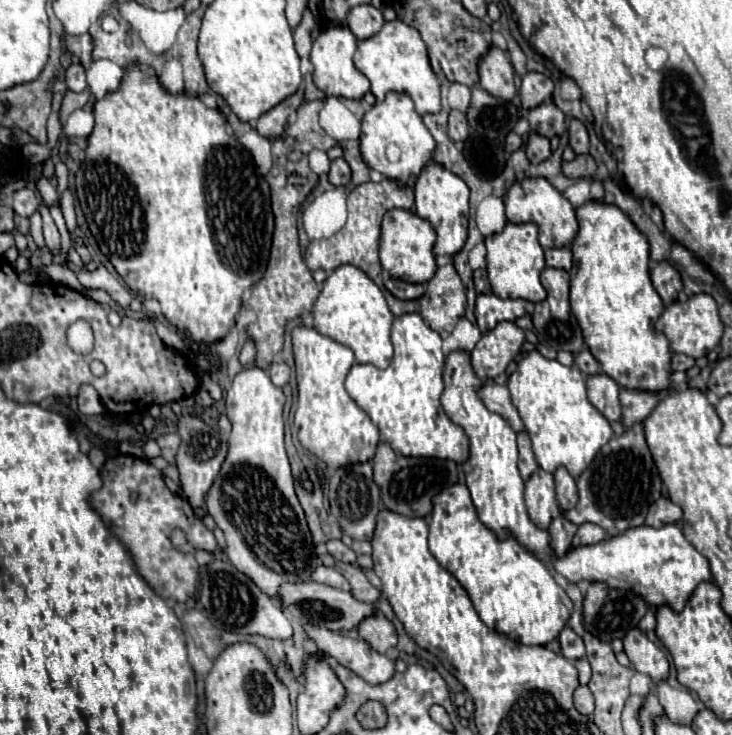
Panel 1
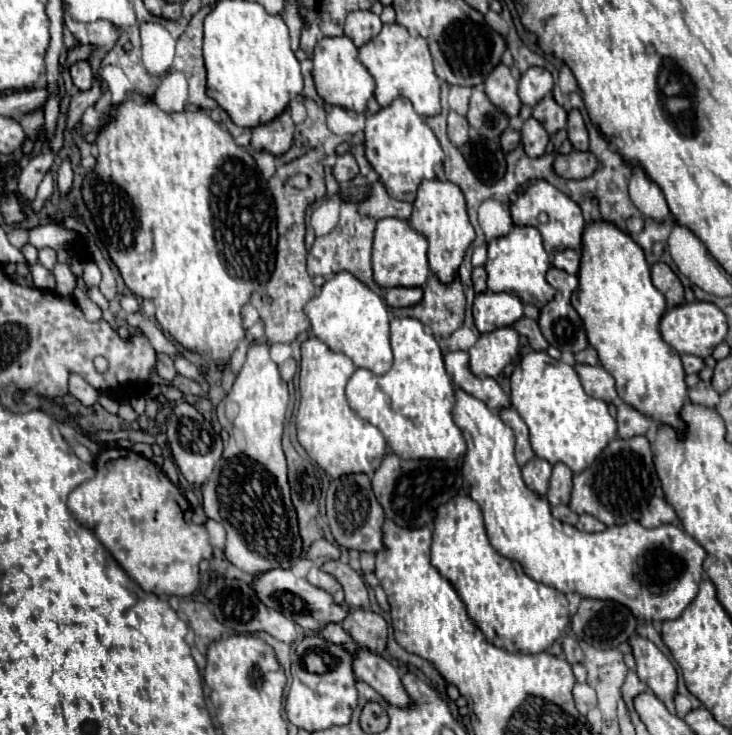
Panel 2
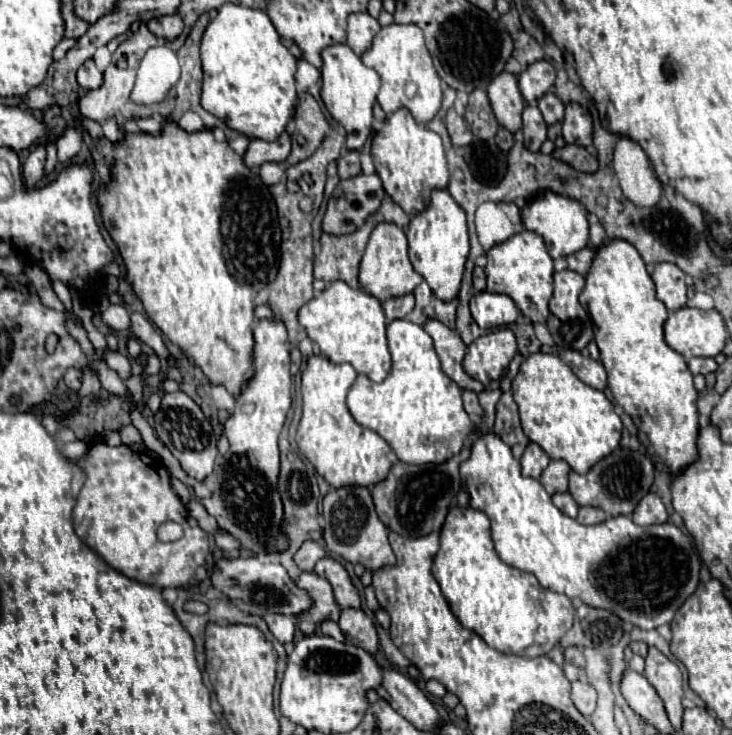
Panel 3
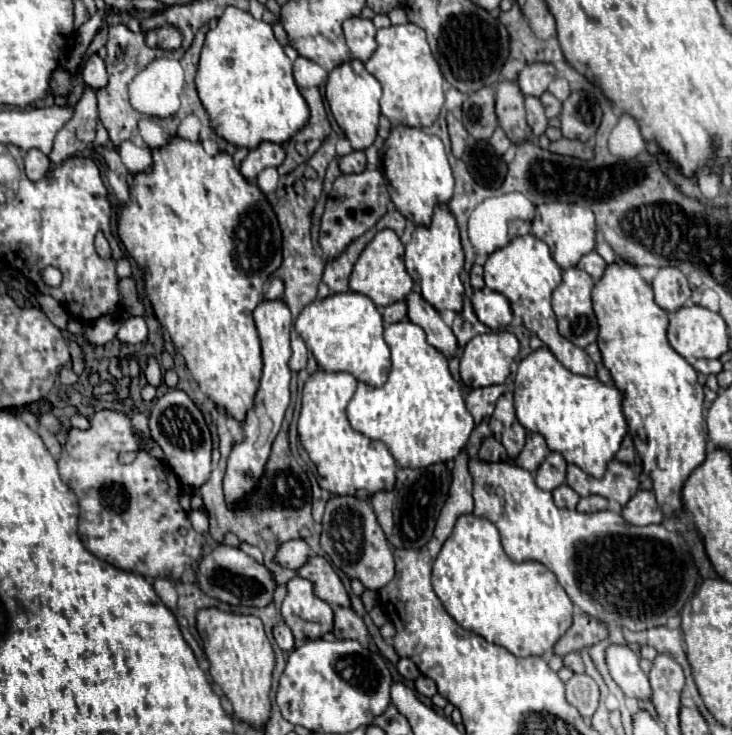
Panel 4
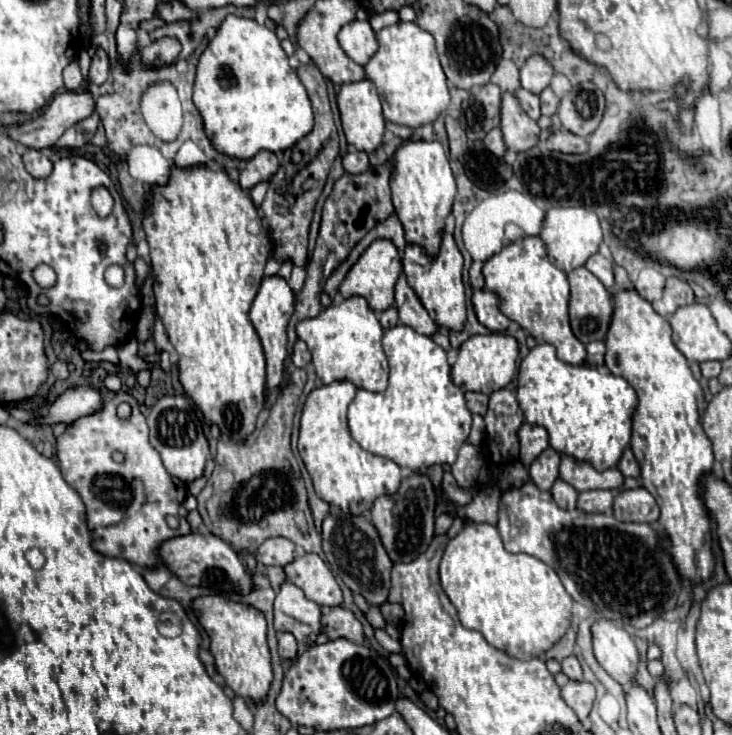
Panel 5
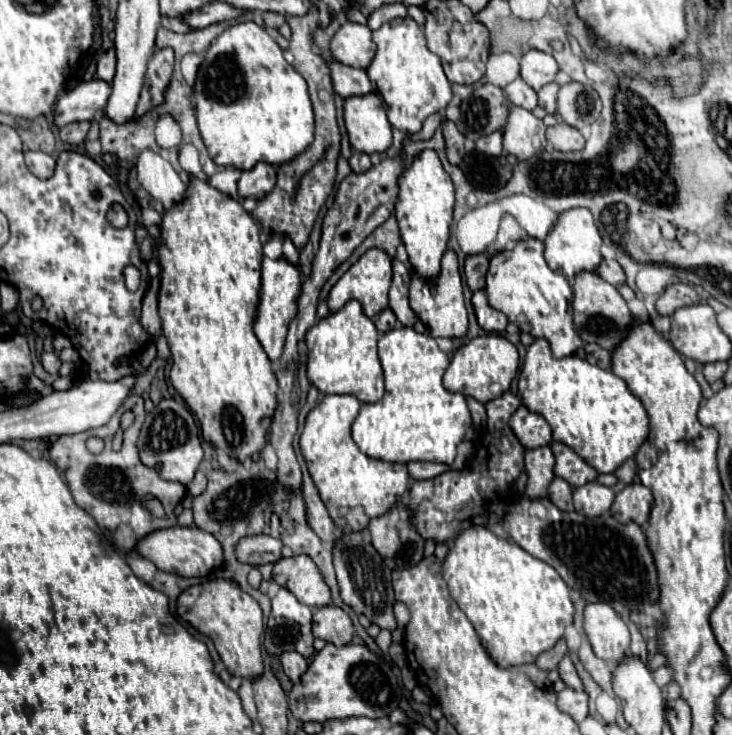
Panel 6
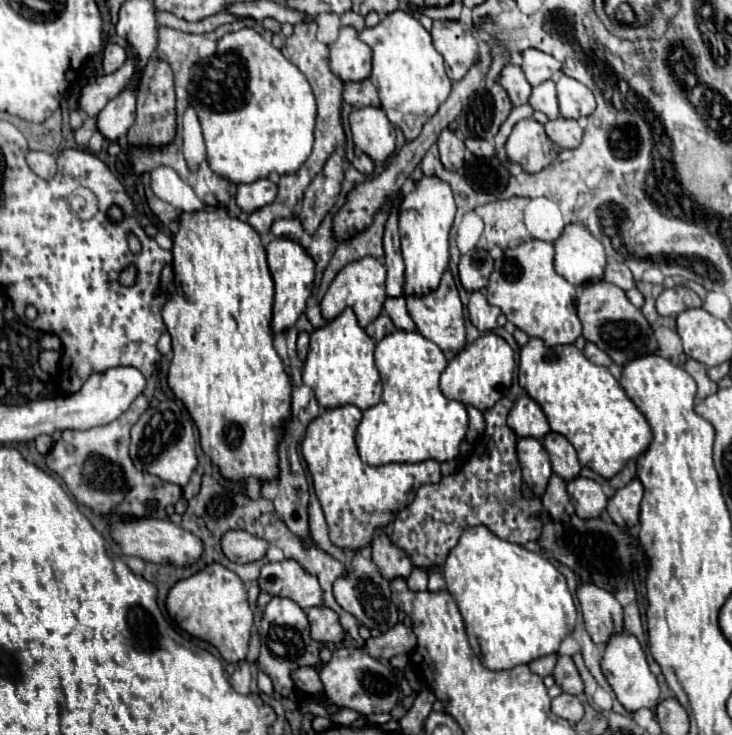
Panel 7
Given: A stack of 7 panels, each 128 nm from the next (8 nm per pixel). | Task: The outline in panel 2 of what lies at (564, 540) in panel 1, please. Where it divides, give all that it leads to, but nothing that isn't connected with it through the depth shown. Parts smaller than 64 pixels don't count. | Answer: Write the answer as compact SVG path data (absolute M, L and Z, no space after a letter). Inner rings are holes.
M566 504L552 508L552 516L556 516L556 520L560 520L564 524L572 524L572 526L578 522L578 514L574 514Z

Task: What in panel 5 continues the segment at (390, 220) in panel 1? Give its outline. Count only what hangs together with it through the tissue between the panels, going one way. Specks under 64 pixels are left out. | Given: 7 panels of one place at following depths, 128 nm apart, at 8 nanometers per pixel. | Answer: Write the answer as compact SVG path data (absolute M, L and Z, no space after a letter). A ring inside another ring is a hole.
M380 238L380 240L374 240L366 248L362 258L358 258L358 262L350 268L350 272L346 274L346 278L340 286L340 294L344 298L364 296L372 310L382 312L394 304L394 288L396 288L396 280L400 278L400 274L402 274L402 260L400 260L398 248L390 240Z

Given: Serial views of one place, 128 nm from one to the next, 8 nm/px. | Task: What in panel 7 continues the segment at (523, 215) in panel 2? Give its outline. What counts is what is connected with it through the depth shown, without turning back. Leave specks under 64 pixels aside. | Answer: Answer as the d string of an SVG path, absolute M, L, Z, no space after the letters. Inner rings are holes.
M580 222L568 224L554 242L554 268L572 286L602 280L604 266L606 254L600 240Z

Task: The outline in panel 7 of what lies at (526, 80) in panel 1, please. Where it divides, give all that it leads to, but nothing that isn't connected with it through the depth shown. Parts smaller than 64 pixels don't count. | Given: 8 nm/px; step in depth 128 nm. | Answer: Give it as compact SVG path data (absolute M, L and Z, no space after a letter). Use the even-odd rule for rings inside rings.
M528 48L522 52L522 70L526 74L526 80L532 84L532 86L538 86L546 80L550 80L556 72L560 72L560 62L550 56L550 54L544 54L540 50L534 50L534 48Z

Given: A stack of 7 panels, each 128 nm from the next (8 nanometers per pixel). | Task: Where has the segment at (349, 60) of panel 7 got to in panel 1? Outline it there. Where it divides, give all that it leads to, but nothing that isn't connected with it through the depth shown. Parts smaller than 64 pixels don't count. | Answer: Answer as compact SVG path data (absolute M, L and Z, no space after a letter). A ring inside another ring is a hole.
M362 4L348 12L346 24L358 40L364 40L376 34L384 26L384 18L382 18L382 12L372 4Z

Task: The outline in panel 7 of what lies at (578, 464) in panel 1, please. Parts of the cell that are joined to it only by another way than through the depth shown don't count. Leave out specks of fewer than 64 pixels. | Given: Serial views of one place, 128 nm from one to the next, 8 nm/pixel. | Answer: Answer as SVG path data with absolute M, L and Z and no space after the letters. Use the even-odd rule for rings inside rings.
M530 338L528 344L520 348L518 380L520 380L520 386L528 392L528 396L536 400L544 410L552 432L566 436L572 442L572 446L578 450L580 464L604 478L612 478L614 474L618 474L630 458L640 456L652 442L650 424L646 422L644 414L636 408L636 404L620 388L618 380L608 372L608 368L596 366L590 360L586 360L584 354L572 344L556 346L556 352L554 352L552 348L546 348L540 338Z

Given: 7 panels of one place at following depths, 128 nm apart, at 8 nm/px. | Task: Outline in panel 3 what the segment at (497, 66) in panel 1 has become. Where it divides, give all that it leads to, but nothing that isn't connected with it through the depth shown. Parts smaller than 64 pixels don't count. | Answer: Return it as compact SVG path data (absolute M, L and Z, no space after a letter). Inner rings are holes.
M510 72L496 76L496 80L488 84L488 98L500 126L508 128L510 132L518 132L522 128L520 114L524 110L524 98L518 88L518 78Z

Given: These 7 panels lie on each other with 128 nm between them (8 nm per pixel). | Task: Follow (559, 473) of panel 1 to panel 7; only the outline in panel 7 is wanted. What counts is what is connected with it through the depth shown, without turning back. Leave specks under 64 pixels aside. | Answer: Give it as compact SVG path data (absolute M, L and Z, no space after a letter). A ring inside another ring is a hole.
M520 438L518 440L518 460L522 466L522 478L534 496L542 496L548 480L552 476L550 458L540 440Z

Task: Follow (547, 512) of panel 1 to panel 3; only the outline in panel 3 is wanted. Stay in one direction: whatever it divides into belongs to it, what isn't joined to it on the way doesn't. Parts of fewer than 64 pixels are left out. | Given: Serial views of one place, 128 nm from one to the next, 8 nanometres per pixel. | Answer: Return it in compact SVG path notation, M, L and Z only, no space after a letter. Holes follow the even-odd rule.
M530 442L528 444L528 448L526 448L526 452L522 454L522 458L520 458L520 466L522 466L522 476L530 476L530 478L540 478L540 472L544 472L544 468L550 464L550 458L546 456L546 452L538 446L538 444L534 444L534 442Z

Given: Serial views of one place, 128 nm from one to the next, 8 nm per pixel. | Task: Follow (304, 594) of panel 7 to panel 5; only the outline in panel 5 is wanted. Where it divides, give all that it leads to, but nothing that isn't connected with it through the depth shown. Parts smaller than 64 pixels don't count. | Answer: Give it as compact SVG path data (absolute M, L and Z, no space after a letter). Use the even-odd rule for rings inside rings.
M304 554L292 564L284 566L286 578L304 590L308 600L318 602L320 606L340 606L342 590L318 554Z

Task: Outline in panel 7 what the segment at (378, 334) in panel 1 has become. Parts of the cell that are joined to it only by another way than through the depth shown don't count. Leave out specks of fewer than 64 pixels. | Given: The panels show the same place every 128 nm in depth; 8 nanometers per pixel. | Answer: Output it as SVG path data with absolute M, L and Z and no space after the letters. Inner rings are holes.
M344 308L340 316L310 334L310 350L302 374L304 384L314 390L316 400L324 408L354 404L366 410L376 406L382 396L382 380L374 364L374 346L366 328L358 324L354 310Z

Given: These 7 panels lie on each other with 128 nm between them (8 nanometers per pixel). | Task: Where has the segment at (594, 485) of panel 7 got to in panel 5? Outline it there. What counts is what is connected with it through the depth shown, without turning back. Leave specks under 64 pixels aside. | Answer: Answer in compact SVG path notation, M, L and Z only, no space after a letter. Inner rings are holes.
M590 490L578 494L578 508L584 512L606 512L612 508L614 492L610 490Z

